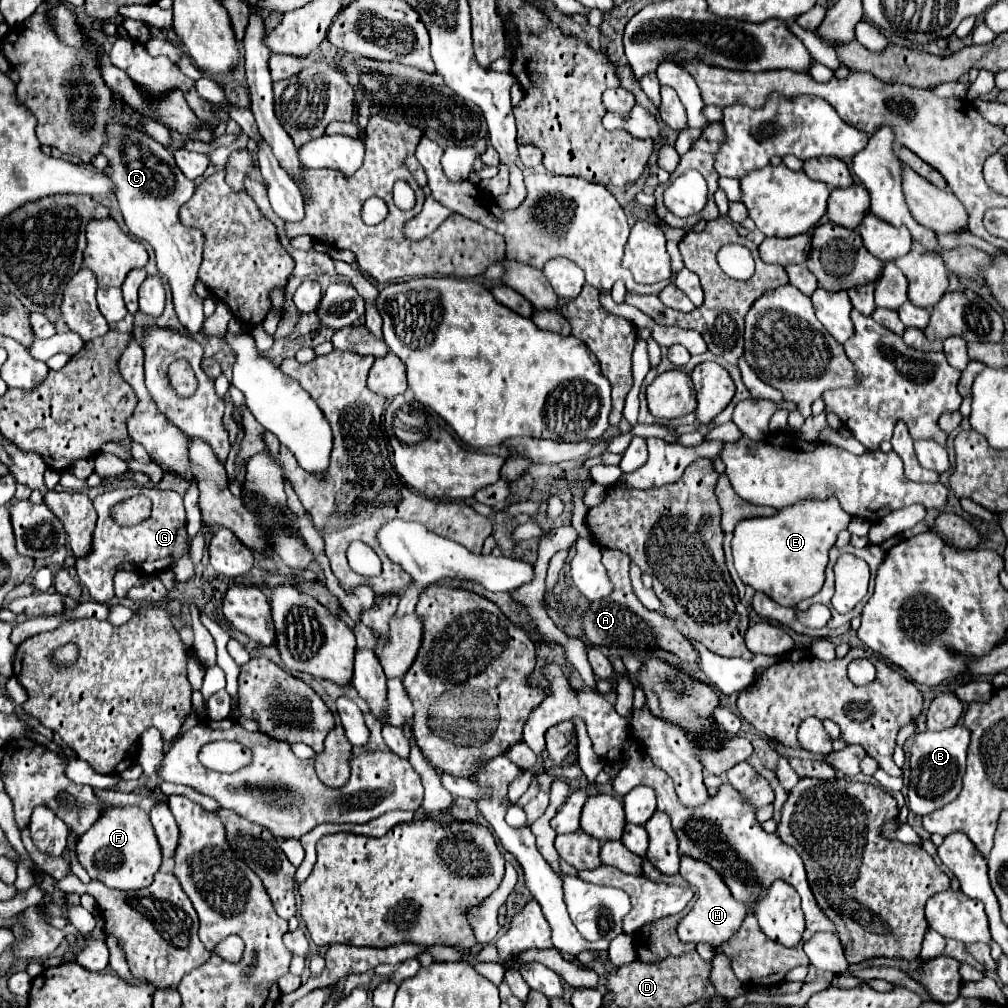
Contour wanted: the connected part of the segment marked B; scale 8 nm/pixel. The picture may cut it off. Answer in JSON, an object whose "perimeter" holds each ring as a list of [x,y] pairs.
{"perimeter":[[[952,726],[940,732],[922,732],[916,736],[910,756],[910,784],[908,784],[908,808],[914,814],[926,816],[930,810],[940,808],[954,800],[962,788],[962,776],[966,768],[966,750],[970,744],[970,730],[966,726]]]}

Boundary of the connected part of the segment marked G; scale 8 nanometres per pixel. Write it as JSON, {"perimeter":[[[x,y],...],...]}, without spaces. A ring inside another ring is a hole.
{"perimeter":[[[114,488],[98,494],[94,498],[94,508],[98,512],[96,530],[92,534],[90,552],[82,558],[76,558],[74,570],[80,574],[80,582],[88,588],[90,596],[96,602],[108,604],[114,598],[114,574],[118,572],[120,564],[152,564],[160,560],[168,560],[168,566],[178,562],[190,548],[188,534],[186,534],[186,508],[182,496],[174,490],[160,490],[160,488]],[[144,494],[152,500],[152,514],[148,520],[136,526],[118,526],[110,518],[110,506],[122,502],[128,496]]]}

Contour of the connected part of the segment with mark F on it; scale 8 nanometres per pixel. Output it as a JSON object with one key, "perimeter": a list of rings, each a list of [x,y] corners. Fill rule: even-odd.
{"perimeter":[[[134,806],[114,808],[102,816],[102,820],[78,838],[76,856],[92,880],[100,880],[116,890],[138,890],[150,886],[162,860],[160,844],[154,836],[148,814]]]}

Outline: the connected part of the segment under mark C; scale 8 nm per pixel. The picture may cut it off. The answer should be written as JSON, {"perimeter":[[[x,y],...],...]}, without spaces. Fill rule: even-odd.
{"perimeter":[[[114,120],[106,126],[106,142],[102,144],[100,152],[108,158],[108,166],[112,170],[110,180],[116,188],[116,200],[130,234],[146,240],[154,248],[158,272],[168,280],[172,290],[176,316],[180,324],[194,336],[200,332],[204,322],[202,298],[194,294],[204,238],[198,229],[186,228],[178,220],[178,208],[194,194],[194,182],[182,176],[172,152],[168,152],[160,142],[138,128],[116,124]]]}

